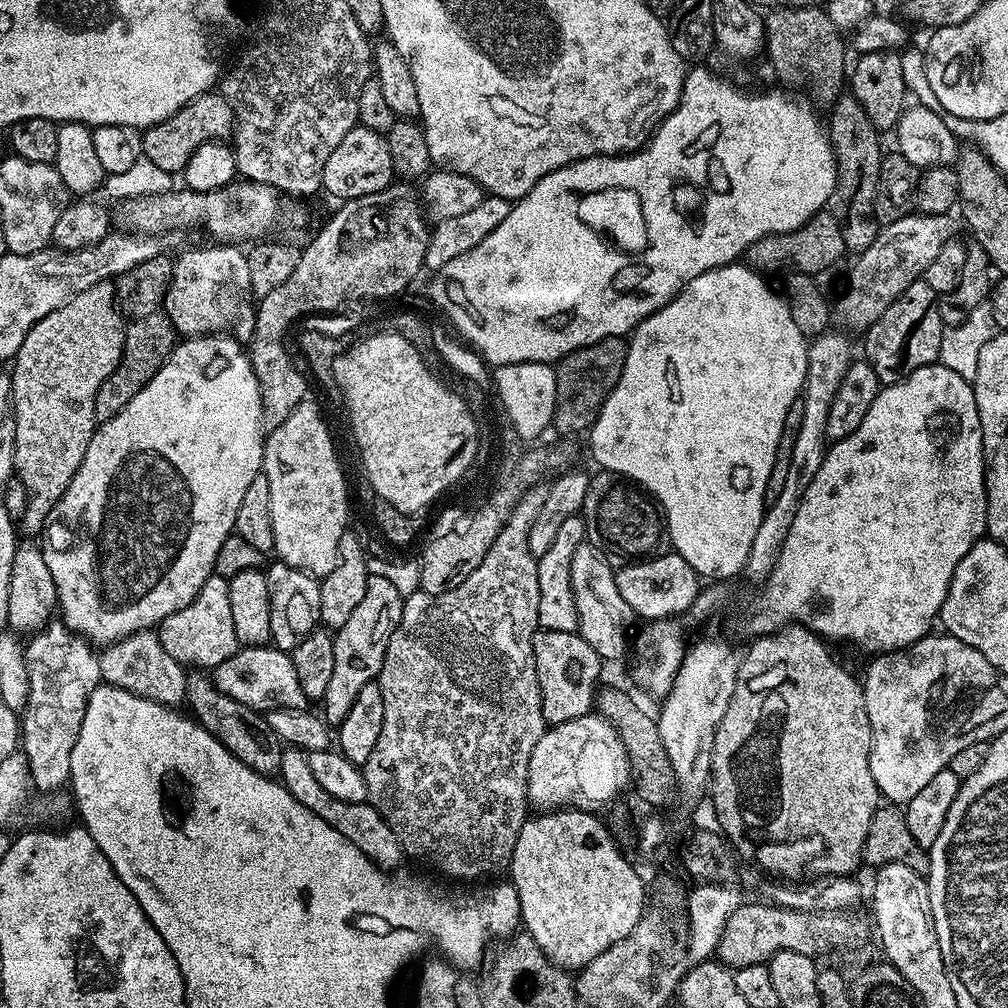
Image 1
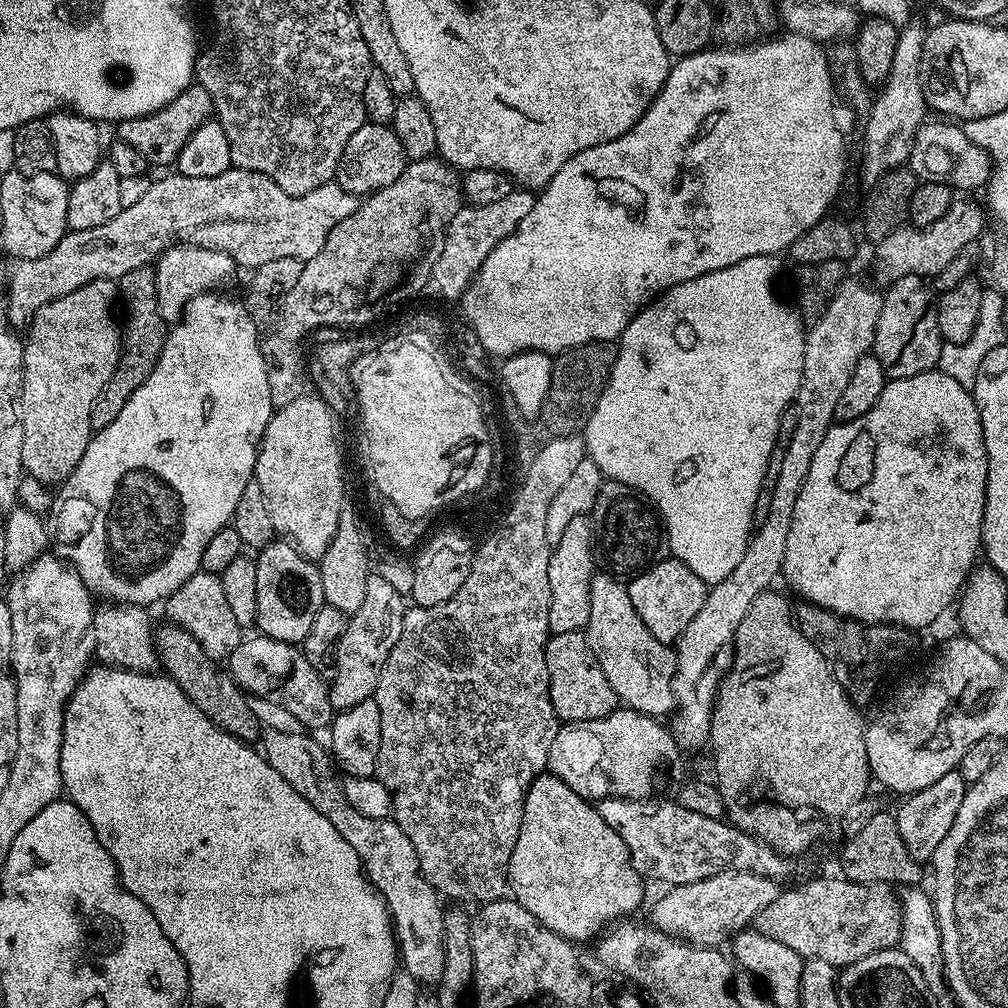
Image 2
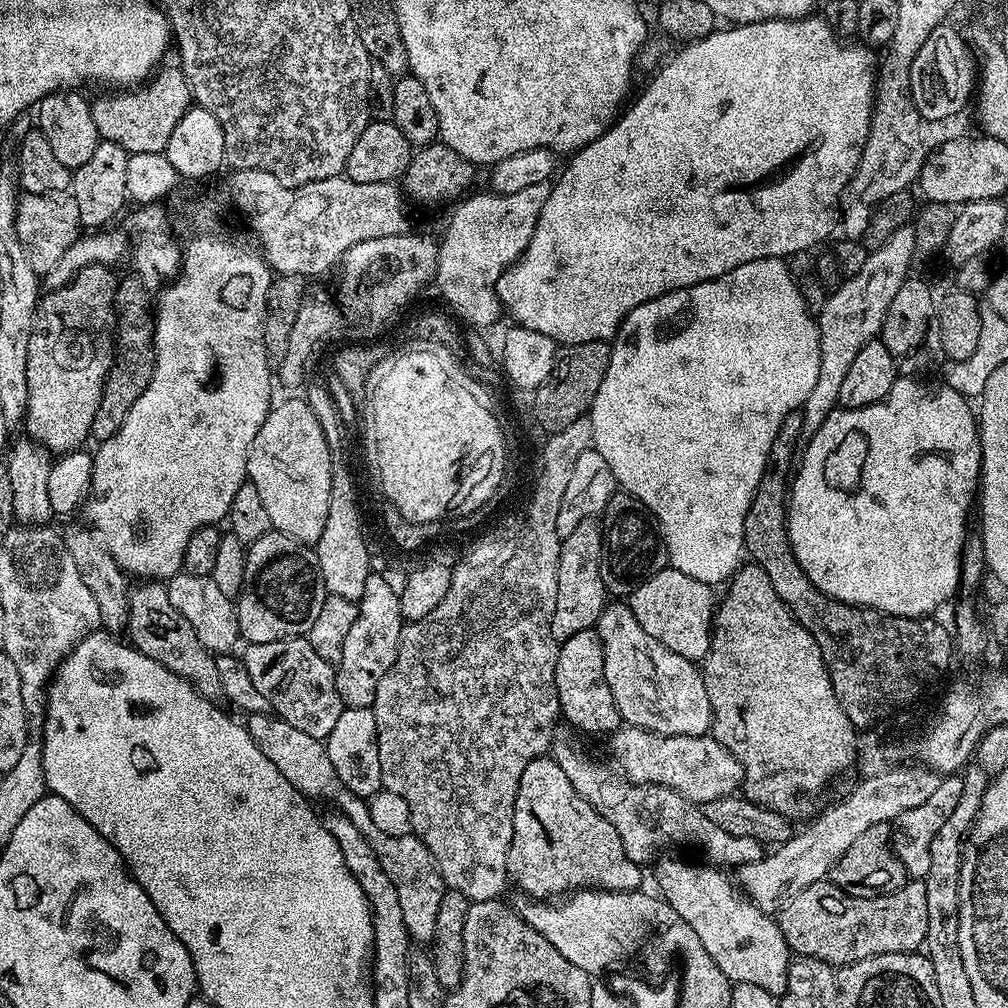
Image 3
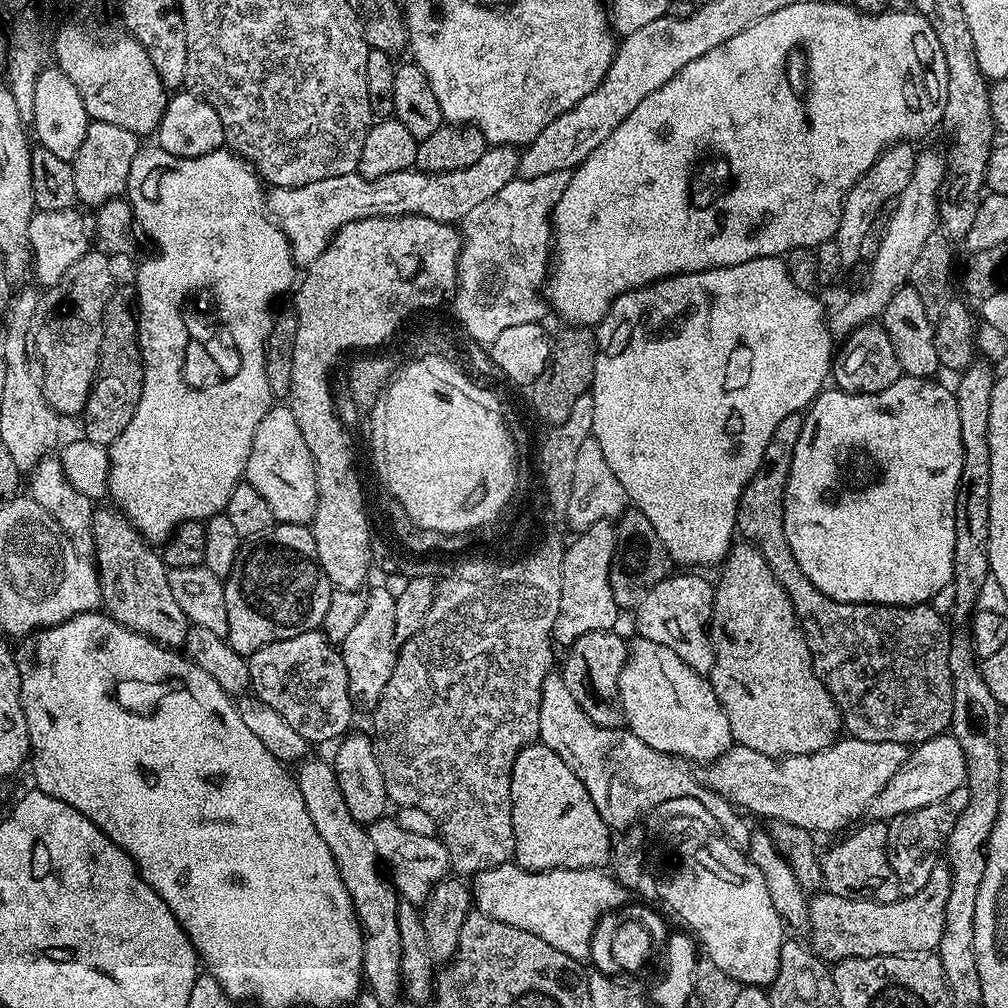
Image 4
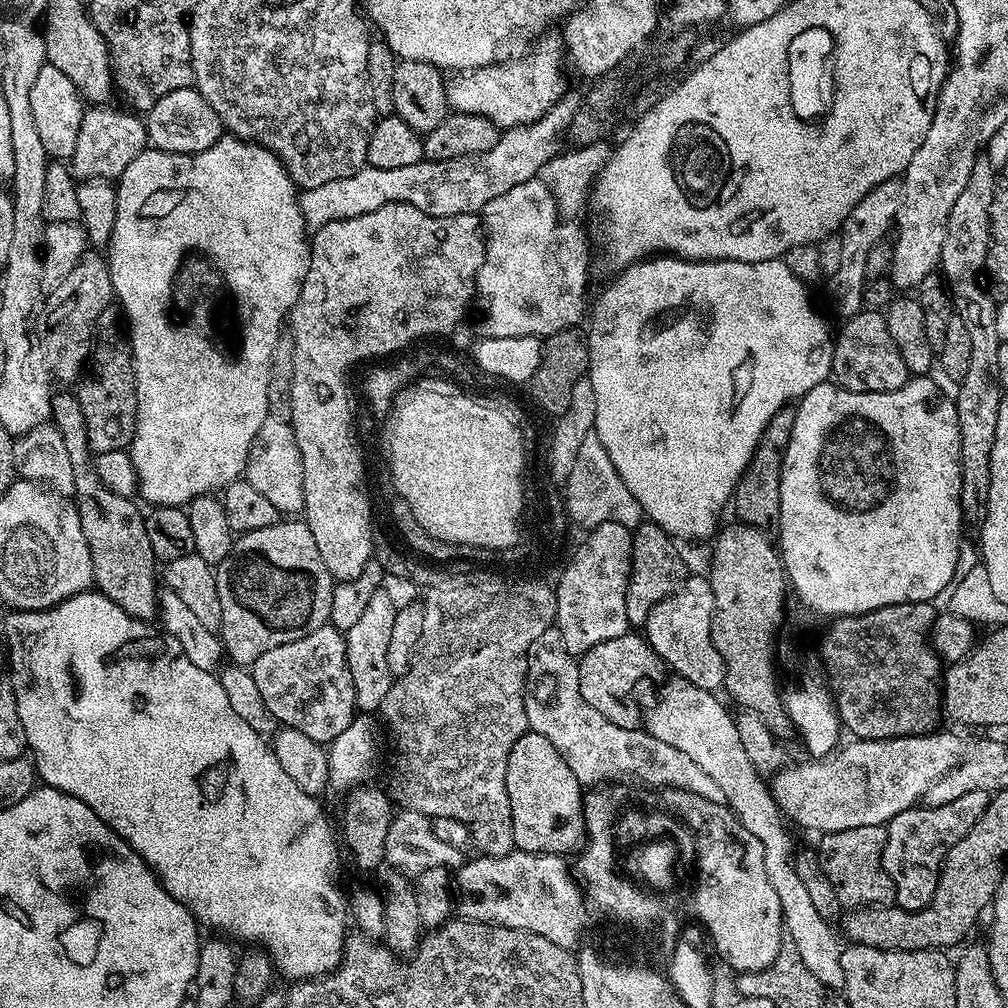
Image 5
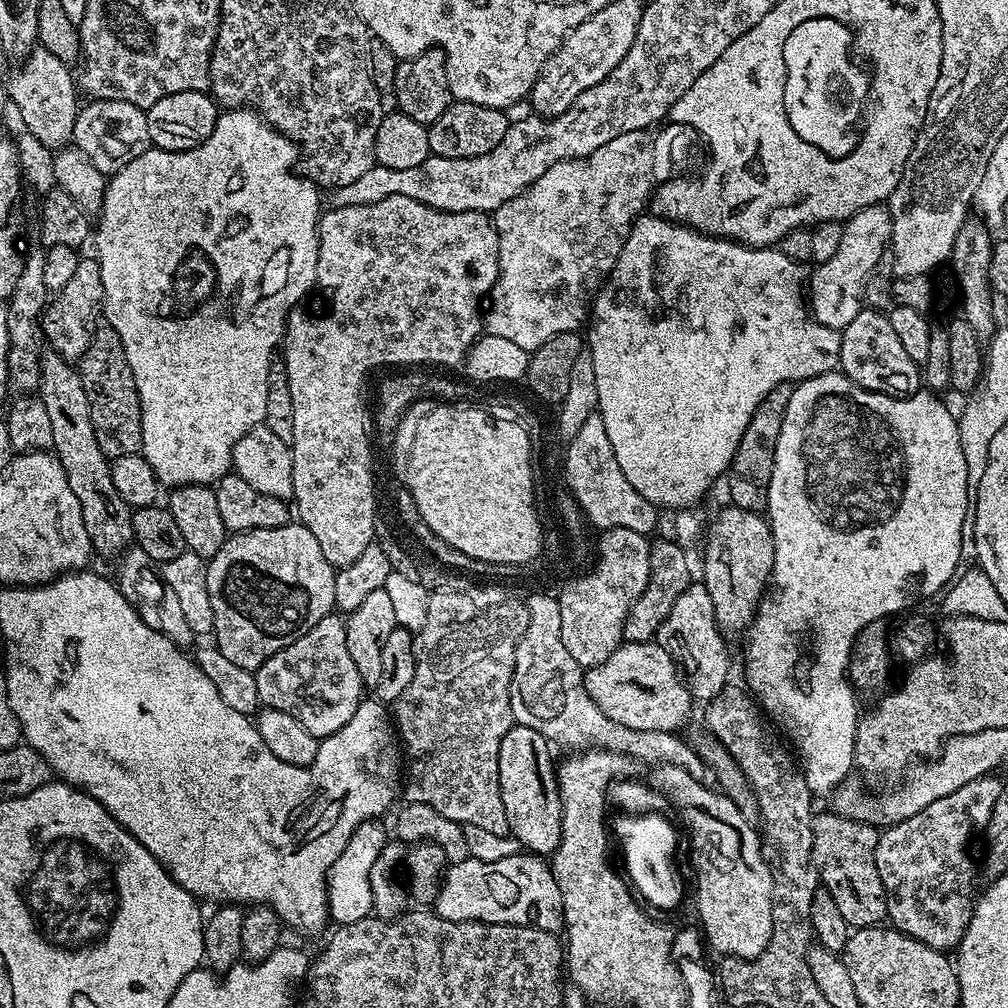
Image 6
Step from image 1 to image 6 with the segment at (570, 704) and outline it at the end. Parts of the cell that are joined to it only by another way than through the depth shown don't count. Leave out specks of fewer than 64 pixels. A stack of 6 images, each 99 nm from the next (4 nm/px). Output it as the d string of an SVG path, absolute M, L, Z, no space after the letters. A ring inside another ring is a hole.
M622 642L606 662L585 671L584 685L590 698L594 698L594 706L598 706L606 718L614 718L614 722L630 726L630 730L679 733L694 707L692 696L680 679L670 654L662 650L659 642Z

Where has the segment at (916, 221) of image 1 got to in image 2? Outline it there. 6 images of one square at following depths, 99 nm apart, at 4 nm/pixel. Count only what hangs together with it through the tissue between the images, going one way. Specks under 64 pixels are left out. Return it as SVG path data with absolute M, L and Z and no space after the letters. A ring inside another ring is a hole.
M972 198L953 199L950 210L925 228L915 226L900 227L878 244L876 252L876 272L891 282L903 276L923 276L935 278L942 269L953 261L966 246L977 243L984 232L984 212Z

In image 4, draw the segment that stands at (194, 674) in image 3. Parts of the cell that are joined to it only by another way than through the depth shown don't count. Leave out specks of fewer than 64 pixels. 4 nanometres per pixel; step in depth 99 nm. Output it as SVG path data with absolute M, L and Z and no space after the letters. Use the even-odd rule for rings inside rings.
M102 507L96 508L92 537L103 611L131 632L149 636L155 644L173 650L183 649L190 625L186 614L182 614L182 606L174 602L169 567L163 555L115 507Z

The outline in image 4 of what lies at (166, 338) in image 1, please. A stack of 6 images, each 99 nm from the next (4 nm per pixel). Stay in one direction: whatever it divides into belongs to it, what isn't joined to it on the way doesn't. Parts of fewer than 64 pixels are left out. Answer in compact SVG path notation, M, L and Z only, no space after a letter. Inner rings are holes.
M120 286L112 293L110 302L106 302L96 381L92 384L82 413L83 439L105 446L114 443L118 434L130 426L130 418L134 418L134 410L138 410L143 385L144 363L140 353L138 316L134 311L134 292L131 287Z

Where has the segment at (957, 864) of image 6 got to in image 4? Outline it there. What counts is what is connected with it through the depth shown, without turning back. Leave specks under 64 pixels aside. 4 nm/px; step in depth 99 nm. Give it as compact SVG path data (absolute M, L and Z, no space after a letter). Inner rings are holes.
M962 787L922 810L910 810L887 821L888 857L898 878L901 896L918 894L918 890L930 882L932 871L941 863L950 830L954 830L954 822L958 822L962 810L966 810L966 802L970 802L970 794L967 787Z

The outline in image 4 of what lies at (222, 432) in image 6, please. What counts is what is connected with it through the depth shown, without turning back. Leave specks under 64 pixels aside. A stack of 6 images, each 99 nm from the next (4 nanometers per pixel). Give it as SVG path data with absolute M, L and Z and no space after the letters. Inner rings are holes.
M158 146L141 147L140 153L130 165L130 178L126 199L132 206L135 223L152 239L156 253L149 260L140 264L134 283L134 304L138 309L138 331L140 334L140 353L144 363L144 385L138 402L138 410L134 410L134 418L130 418L130 426L118 434L118 438L108 448L110 458L110 482L108 496L111 503L127 520L144 535L144 539L153 546L160 546L171 537L180 525L198 520L207 521L209 516L219 516L224 511L226 502L230 502L230 494L234 486L245 479L244 467L250 458L250 446L254 442L254 430L258 430L258 422L266 418L269 408L273 407L274 397L270 390L270 382L266 382L266 362L264 350L268 346L268 336L272 333L272 303L288 287L293 287L298 276L298 265L292 260L292 250L288 239L276 227L267 207L266 188L259 175L240 156L231 150L221 150L202 154L194 158L175 156Z

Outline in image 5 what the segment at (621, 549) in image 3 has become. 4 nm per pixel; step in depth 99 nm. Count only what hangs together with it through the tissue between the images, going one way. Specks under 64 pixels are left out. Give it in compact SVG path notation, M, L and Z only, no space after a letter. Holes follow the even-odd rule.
M642 522L632 529L632 569L626 586L626 618L629 625L643 626L650 610L684 585L690 575L688 564L680 553L681 545L657 524Z

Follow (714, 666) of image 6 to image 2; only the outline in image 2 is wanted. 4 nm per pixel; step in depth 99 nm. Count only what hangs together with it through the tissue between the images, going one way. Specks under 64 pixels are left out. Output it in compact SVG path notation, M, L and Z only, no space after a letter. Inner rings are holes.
M665 558L658 561L654 567L645 568L638 576L631 577L626 587L630 594L630 602L634 602L634 610L638 610L638 618L646 622L646 630L658 638L658 642L669 646L675 645L682 630L690 626L694 614L702 610L702 602L708 597L709 585L705 584L690 566L681 560Z

